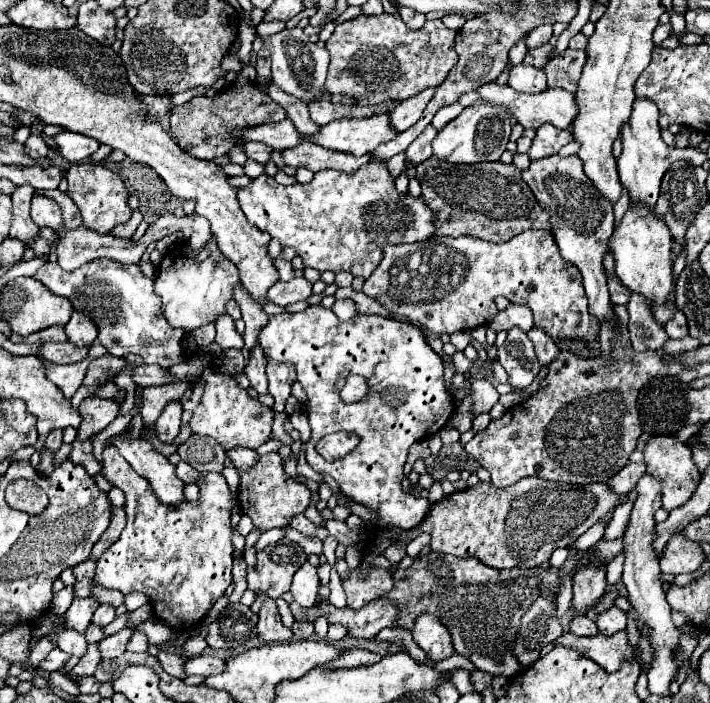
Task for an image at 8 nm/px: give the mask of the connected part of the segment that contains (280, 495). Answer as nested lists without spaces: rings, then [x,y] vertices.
[[[268,453],[264,457],[260,457],[256,467],[252,467],[252,471],[240,473],[238,499],[240,499],[242,513],[246,513],[254,521],[254,527],[258,527],[262,531],[290,525],[292,517],[298,513],[304,513],[304,509],[310,505],[310,495],[312,493],[308,491],[306,485],[290,479],[284,473],[278,453]]]

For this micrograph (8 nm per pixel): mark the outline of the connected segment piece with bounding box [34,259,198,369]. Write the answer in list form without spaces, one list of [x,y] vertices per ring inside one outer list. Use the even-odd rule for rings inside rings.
[[[94,259],[76,271],[64,271],[56,261],[48,261],[36,271],[34,279],[44,283],[52,293],[66,297],[76,311],[88,315],[100,331],[98,341],[116,357],[136,353],[146,365],[156,363],[164,369],[198,357],[180,349],[184,331],[178,335],[178,329],[170,327],[170,323],[164,319],[160,297],[154,293],[154,281],[148,279],[138,265],[124,265],[112,259]]]

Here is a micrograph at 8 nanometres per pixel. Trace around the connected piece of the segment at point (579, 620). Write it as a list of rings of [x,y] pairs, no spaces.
[[[578,615],[578,617],[572,617],[568,631],[574,635],[590,637],[590,635],[596,635],[596,623],[592,619],[588,619],[586,615]]]

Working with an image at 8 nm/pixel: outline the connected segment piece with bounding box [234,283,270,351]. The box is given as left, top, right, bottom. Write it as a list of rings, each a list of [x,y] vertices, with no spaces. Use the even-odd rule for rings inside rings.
[[[240,283],[234,287],[234,299],[240,303],[240,309],[242,309],[242,321],[246,323],[244,343],[246,343],[246,349],[250,351],[252,345],[256,345],[258,341],[258,331],[262,331],[264,323],[268,323],[270,315],[266,315],[262,307],[252,301],[248,291]]]

